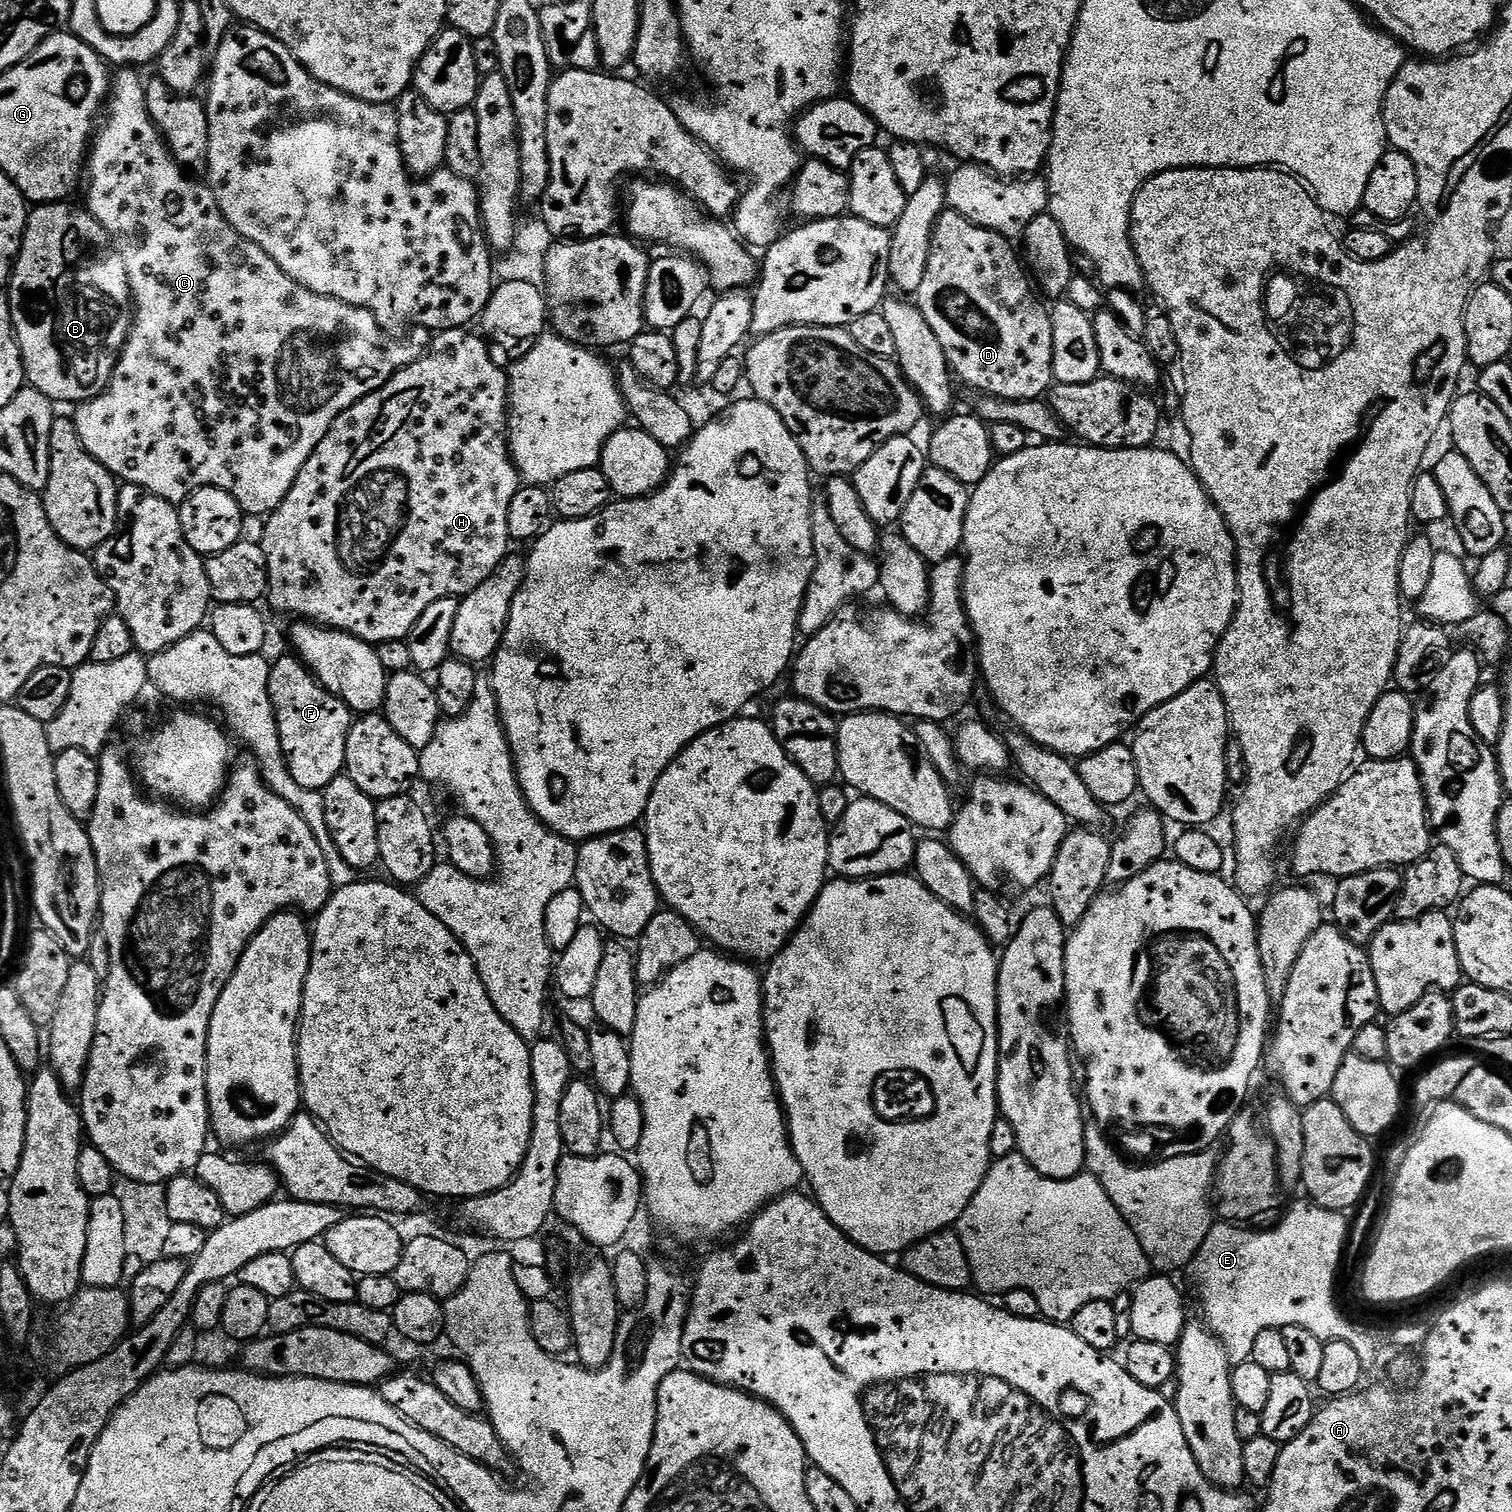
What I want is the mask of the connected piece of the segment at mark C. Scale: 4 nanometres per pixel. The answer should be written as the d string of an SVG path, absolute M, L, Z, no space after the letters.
M139 71L117 72L120 73L117 76L115 73L114 83L106 101L106 115L95 133L86 161L86 188L88 184L86 211L107 230L120 257L124 260L132 291L134 323L107 390L101 396L85 400L75 409L74 419L78 438L86 451L124 484L137 484L139 488L153 492L158 498L173 502L187 500L199 488L221 488L240 503L240 509L245 513L267 517L284 501L286 494L290 494L290 486L294 486L302 466L306 466L318 442L326 438L333 422L364 396L377 392L394 373L401 372L415 360L424 357L430 348L429 329L413 327L407 333L408 340L396 340L400 338L385 330L377 322L373 312L355 308L341 300L332 300L328 296L319 296L294 282L294 278L287 276L278 266L278 262L274 262L274 258L270 258L270 254L262 250L262 246L236 233L234 226L226 222L207 183L200 181L199 184L196 181L199 179L186 174L185 169L173 158L163 134L154 126L146 110L145 81L140 80L139 74L136 73Z

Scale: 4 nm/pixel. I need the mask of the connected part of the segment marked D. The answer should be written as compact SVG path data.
M945 210L932 235L932 249L926 262L926 278L922 278L918 293L918 307L926 322L930 322L930 330L938 334L938 342L942 342L942 350L959 381L961 378L988 398L1038 400L1054 384L1052 313L1049 305L1040 301L1041 293L1021 253L1018 248L1016 253L1012 244L1015 243L1009 237L978 226L962 214Z

